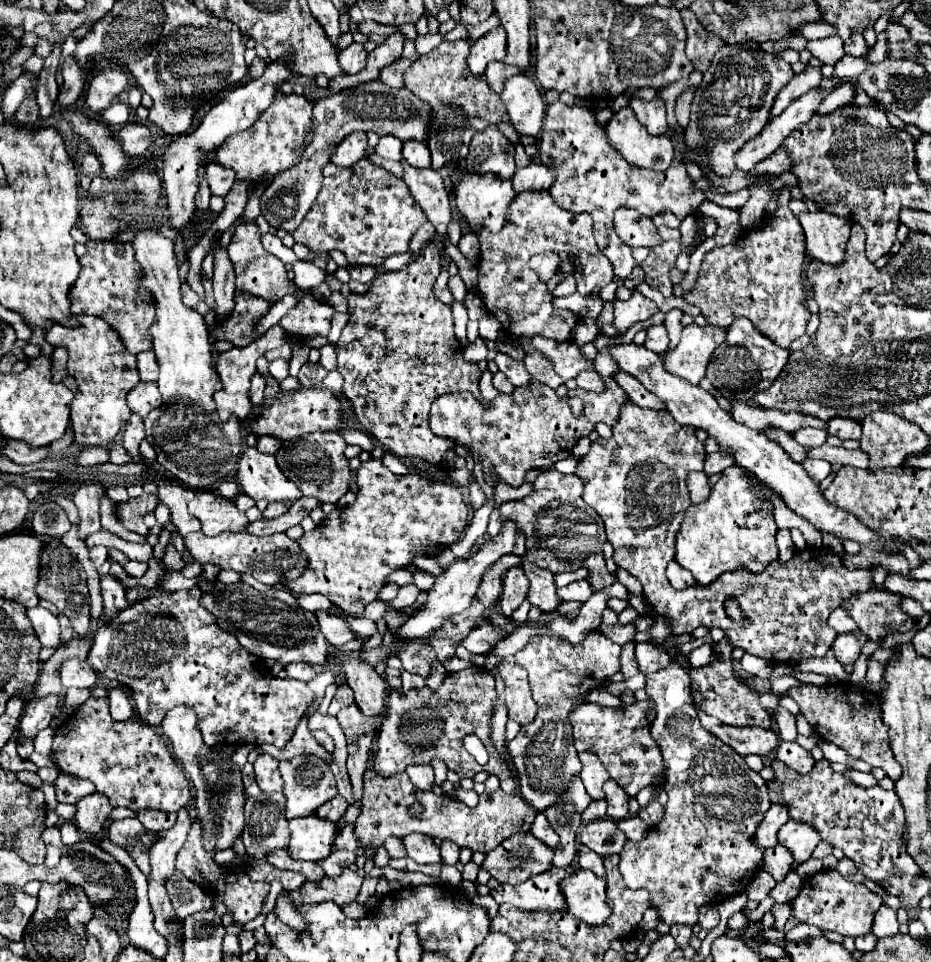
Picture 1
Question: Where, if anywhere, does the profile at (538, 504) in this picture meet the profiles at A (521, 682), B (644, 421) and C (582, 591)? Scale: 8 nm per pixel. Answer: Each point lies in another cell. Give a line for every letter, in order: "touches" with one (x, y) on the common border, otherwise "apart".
A: apart
B: touches (591, 506)
C: touches (590, 584)

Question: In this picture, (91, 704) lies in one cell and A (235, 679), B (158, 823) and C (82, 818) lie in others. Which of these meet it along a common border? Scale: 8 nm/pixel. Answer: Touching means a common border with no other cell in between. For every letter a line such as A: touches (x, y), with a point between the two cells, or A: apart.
A: touches (146, 721)
B: touches (157, 809)
C: touches (106, 796)

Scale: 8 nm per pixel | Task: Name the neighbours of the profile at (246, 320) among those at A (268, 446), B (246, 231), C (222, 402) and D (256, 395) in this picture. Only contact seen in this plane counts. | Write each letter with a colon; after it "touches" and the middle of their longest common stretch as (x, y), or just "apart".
A: apart
B: touches (254, 294)
C: touches (246, 345)
D: apart

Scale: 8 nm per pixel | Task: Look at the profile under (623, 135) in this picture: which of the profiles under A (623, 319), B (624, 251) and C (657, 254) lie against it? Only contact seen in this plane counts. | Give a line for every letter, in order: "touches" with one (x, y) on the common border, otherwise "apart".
A: apart
B: touches (628, 161)
C: apart

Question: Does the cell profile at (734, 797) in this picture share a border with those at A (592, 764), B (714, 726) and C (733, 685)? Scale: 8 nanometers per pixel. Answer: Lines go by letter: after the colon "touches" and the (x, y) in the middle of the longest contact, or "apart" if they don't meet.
A: apart
B: touches (718, 737)
C: touches (691, 692)

